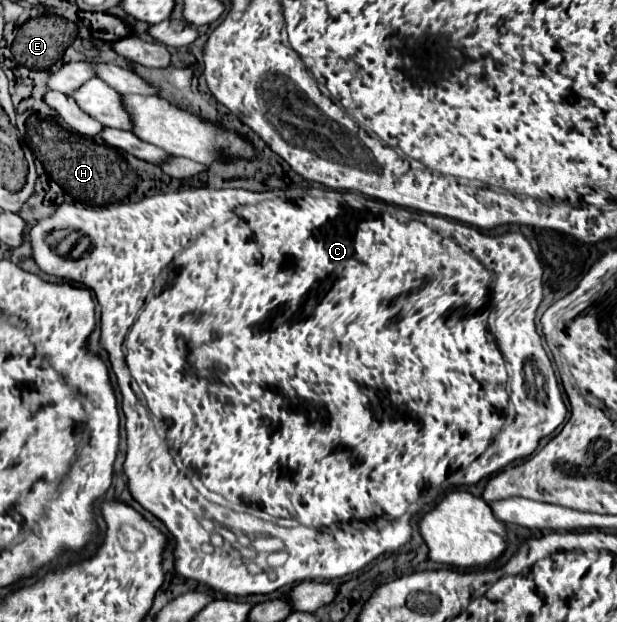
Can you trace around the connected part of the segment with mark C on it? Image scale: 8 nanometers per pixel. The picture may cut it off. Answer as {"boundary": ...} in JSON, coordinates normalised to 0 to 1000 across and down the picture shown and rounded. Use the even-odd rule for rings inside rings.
{"boundary":[[[324,301],[288,310],[259,310],[233,317],[224,326],[194,326],[162,336],[100,330],[84,349],[68,352],[45,371],[45,391],[52,394],[62,429],[75,442],[152,468],[165,494],[162,558],[175,564],[175,580],[201,638],[198,658],[207,703],[201,757],[207,764],[207,786],[214,799],[253,828],[282,860],[285,918],[301,931],[314,931],[366,957],[431,957],[489,934],[548,931],[587,918],[616,892],[652,886],[668,867],[665,836],[689,812],[713,802],[729,783],[771,780],[836,741],[853,741],[872,722],[875,709],[891,703],[917,670],[917,651],[895,600],[895,584],[878,561],[867,526],[869,502],[878,484],[882,432],[846,375],[823,371],[794,378],[733,352],[648,336],[645,330],[629,330],[567,307],[470,301],[408,310],[399,304]],[[97,368],[120,368],[146,381],[149,400],[133,407],[130,416],[100,413],[78,391],[78,378]],[[794,484],[799,484],[804,503],[797,532],[791,506],[778,503],[778,497],[788,500],[794,494]],[[214,609],[227,619],[240,658],[233,658],[217,632],[211,619]],[[865,619],[869,638],[849,638]],[[240,661],[269,680],[266,703],[263,693],[253,693],[250,670],[240,670]],[[353,879],[373,899],[347,892]],[[438,889],[460,889],[460,902],[444,912],[431,908],[431,892]],[[397,891],[412,891],[407,915],[418,915],[418,924],[405,924],[399,915],[373,908],[373,900],[391,908]]]}

